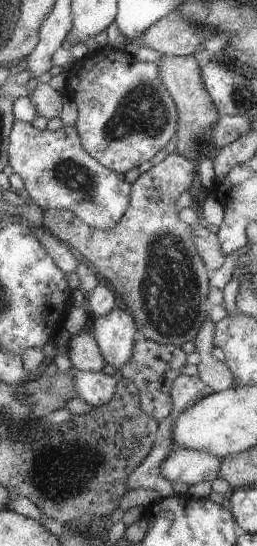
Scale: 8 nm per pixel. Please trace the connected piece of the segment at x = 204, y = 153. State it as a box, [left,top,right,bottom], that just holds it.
[158,54,222,165]

